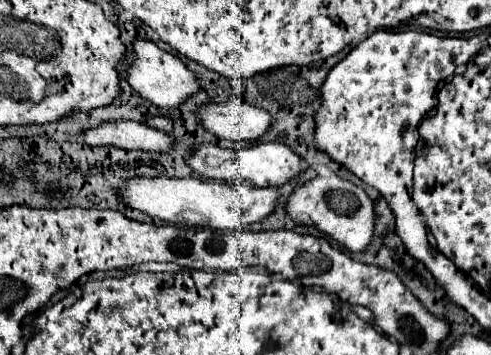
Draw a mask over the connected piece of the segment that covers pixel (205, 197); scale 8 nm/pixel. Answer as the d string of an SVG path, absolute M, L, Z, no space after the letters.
M195 177L187 179L127 179L127 185L121 189L125 205L137 211L143 211L151 217L159 217L169 223L187 225L187 227L209 227L209 229L243 229L263 217L271 215L279 201L277 187L255 187L249 183L227 183L227 181L201 181Z

